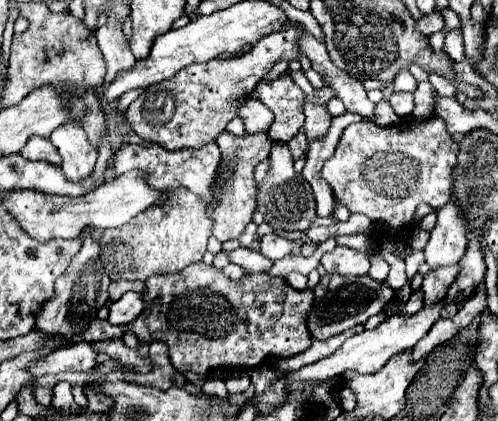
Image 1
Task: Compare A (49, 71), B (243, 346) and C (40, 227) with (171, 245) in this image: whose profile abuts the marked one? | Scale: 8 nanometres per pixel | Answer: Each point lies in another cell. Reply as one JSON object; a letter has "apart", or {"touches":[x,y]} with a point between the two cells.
{"A":"apart","B":{"touches":[173,272]},"C":{"touches":[140,213]}}

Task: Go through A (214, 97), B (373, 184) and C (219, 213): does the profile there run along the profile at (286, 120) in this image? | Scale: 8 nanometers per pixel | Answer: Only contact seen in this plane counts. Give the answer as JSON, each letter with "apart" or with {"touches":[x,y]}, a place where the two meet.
{"A":{"touches":[255,86]},"B":"apart","C":{"touches":[269,136]}}

